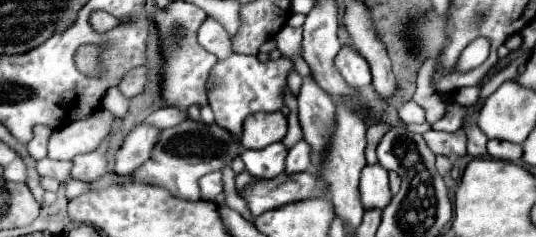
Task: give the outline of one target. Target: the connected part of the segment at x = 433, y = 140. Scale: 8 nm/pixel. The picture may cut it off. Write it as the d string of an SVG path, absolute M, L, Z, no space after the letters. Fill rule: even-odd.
M429 129L427 133L423 133L423 139L427 141L427 145L431 147L431 151L435 155L465 155L465 145L467 145L467 139L465 139L465 131L459 129L455 133L441 133L441 131L435 131L435 129Z

